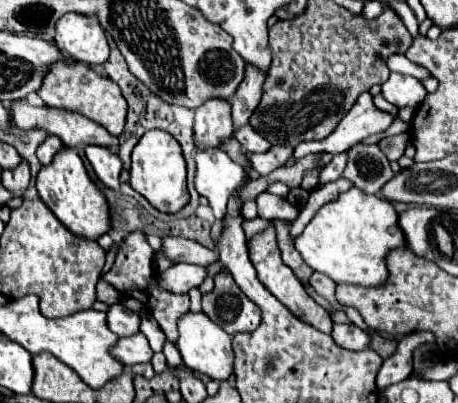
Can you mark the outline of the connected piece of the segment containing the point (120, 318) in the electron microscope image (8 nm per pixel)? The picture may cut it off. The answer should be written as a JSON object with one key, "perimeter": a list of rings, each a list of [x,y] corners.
{"perimeter":[[[114,304],[108,308],[106,322],[116,336],[132,336],[140,330],[140,316],[126,310],[122,304]]]}

